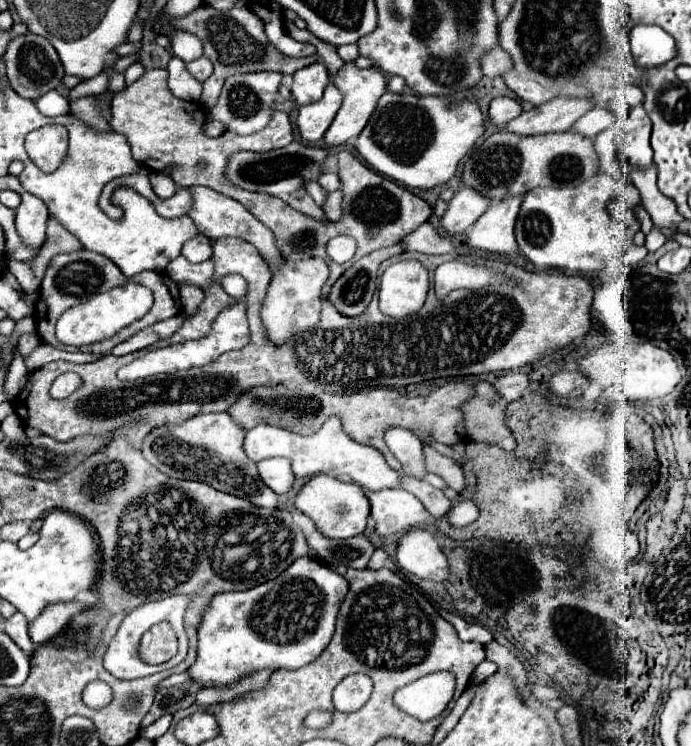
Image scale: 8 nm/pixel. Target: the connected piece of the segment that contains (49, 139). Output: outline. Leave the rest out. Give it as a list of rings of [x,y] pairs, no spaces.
[[[44,125],[26,137],[28,157],[44,171],[54,173],[66,157],[68,132],[61,125]]]

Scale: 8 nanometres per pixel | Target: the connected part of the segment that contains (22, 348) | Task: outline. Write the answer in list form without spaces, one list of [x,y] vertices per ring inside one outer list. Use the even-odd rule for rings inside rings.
[[[22,335],[20,341],[18,341],[18,351],[20,351],[20,355],[22,355],[22,357],[30,355],[32,349],[34,349],[38,343],[40,343],[38,335]]]

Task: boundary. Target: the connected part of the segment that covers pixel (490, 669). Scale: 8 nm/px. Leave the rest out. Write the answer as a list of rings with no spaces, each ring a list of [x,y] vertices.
[[[484,660],[476,667],[474,675],[472,675],[472,683],[482,683],[484,679],[488,679],[490,675],[493,675],[497,670],[497,666],[488,660]]]

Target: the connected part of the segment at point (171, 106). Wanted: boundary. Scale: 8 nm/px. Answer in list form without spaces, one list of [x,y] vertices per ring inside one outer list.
[[[150,69],[144,73],[144,77],[114,95],[110,125],[116,133],[126,135],[128,145],[132,147],[132,157],[154,171],[166,171],[174,167],[178,171],[186,169],[188,173],[224,173],[228,155],[236,151],[258,153],[272,151],[276,147],[280,149],[292,143],[292,125],[284,111],[274,111],[274,119],[270,119],[270,123],[258,133],[238,135],[226,131],[216,139],[210,139],[202,133],[204,113],[206,111],[200,101],[182,101],[170,93],[166,69]]]

